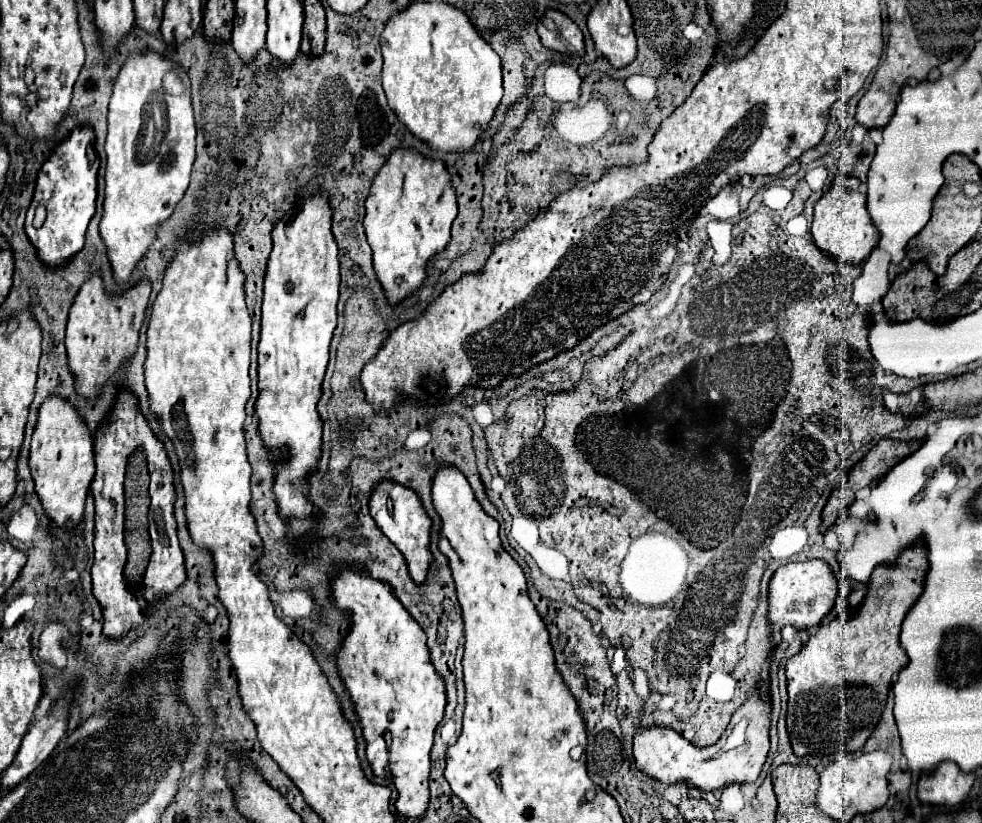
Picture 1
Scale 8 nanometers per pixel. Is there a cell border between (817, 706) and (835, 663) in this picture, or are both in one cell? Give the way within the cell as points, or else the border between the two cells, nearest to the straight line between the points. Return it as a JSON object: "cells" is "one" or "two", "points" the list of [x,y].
{"cells":"one","points":[[826,685]]}

